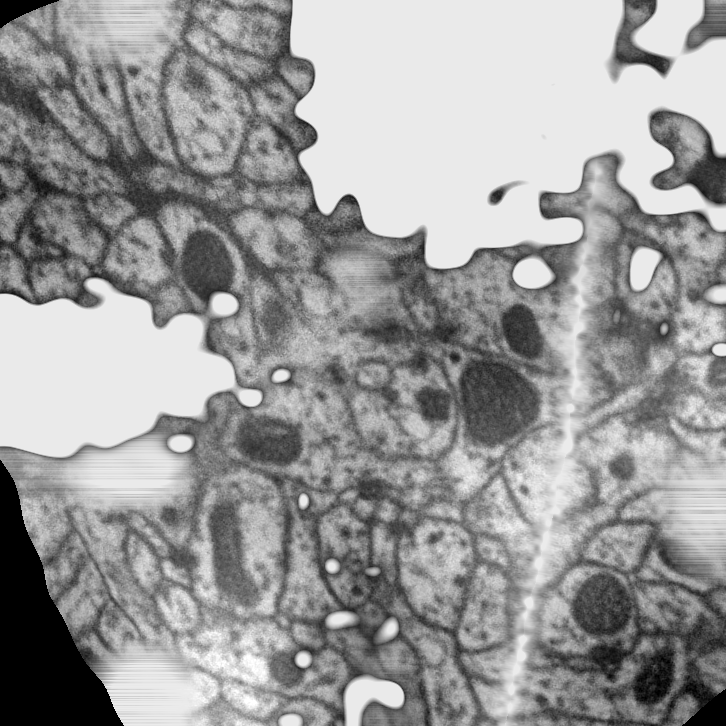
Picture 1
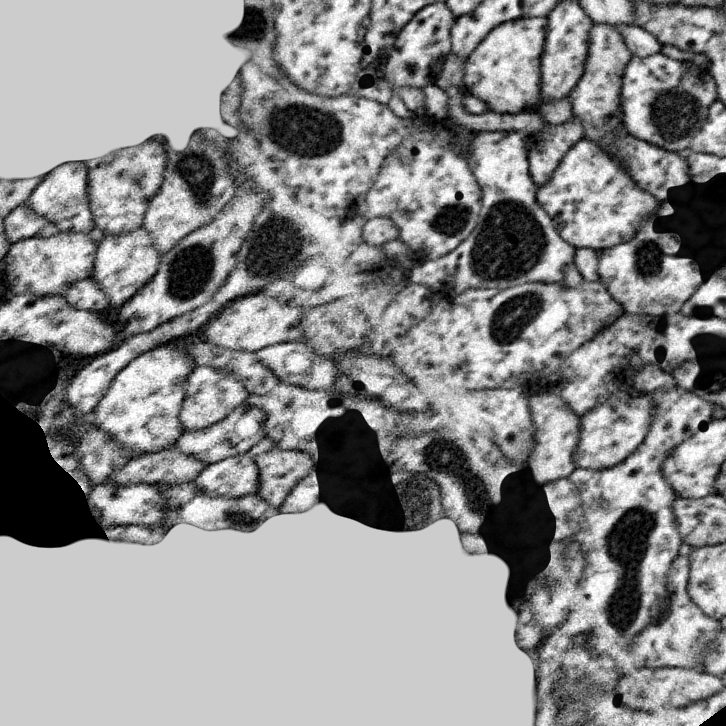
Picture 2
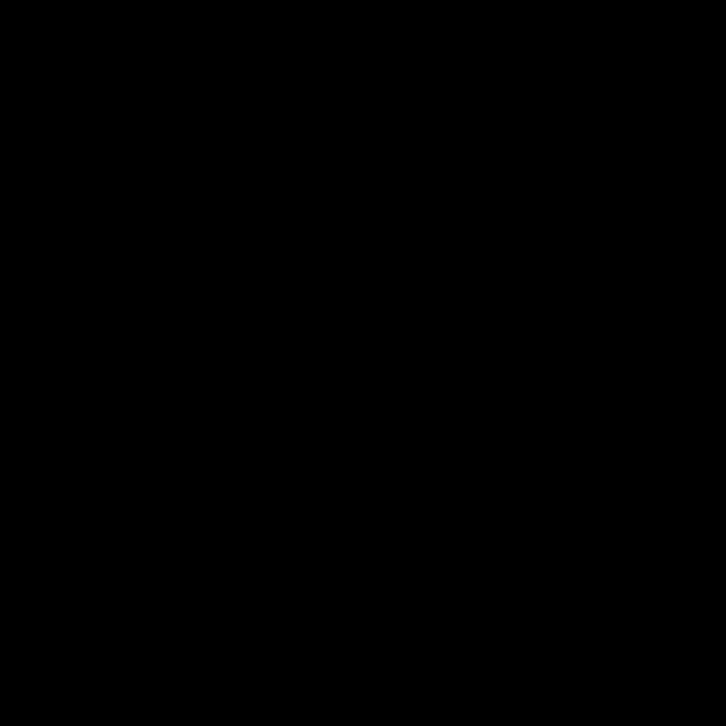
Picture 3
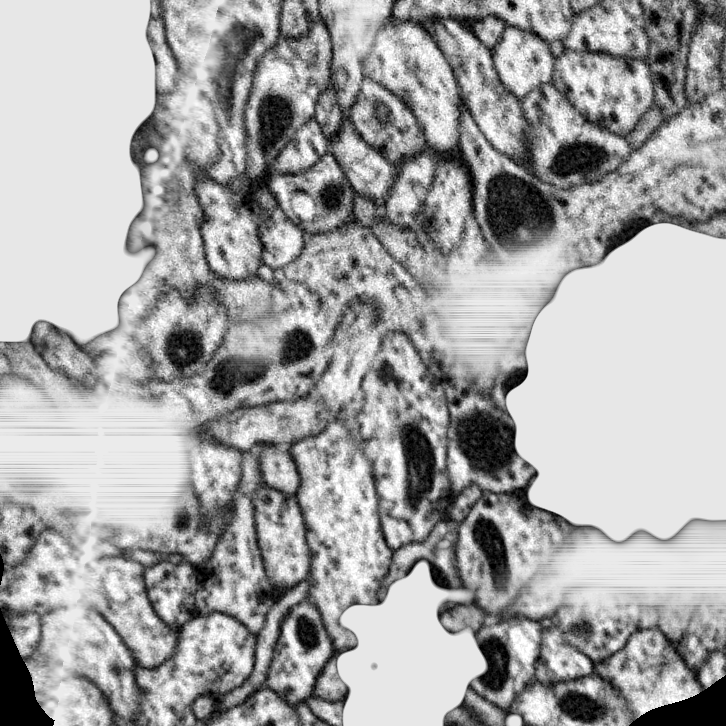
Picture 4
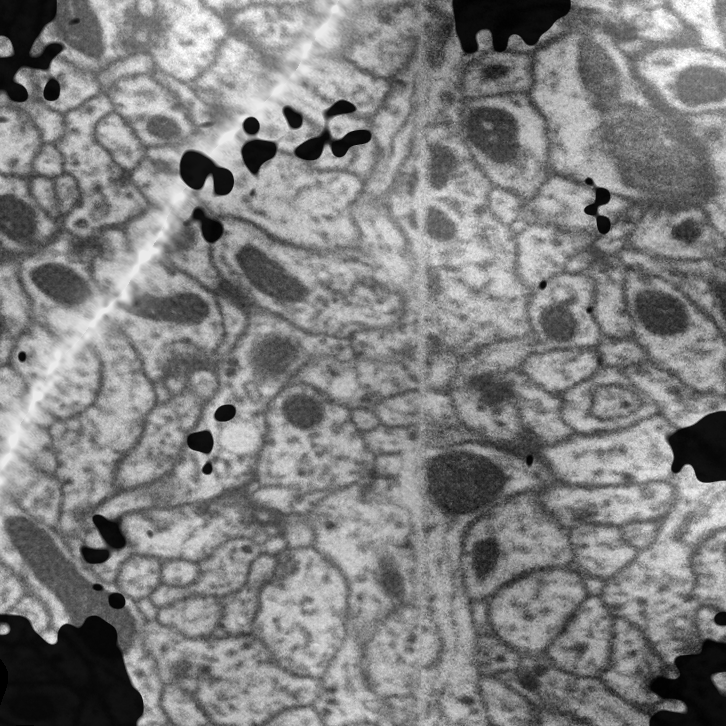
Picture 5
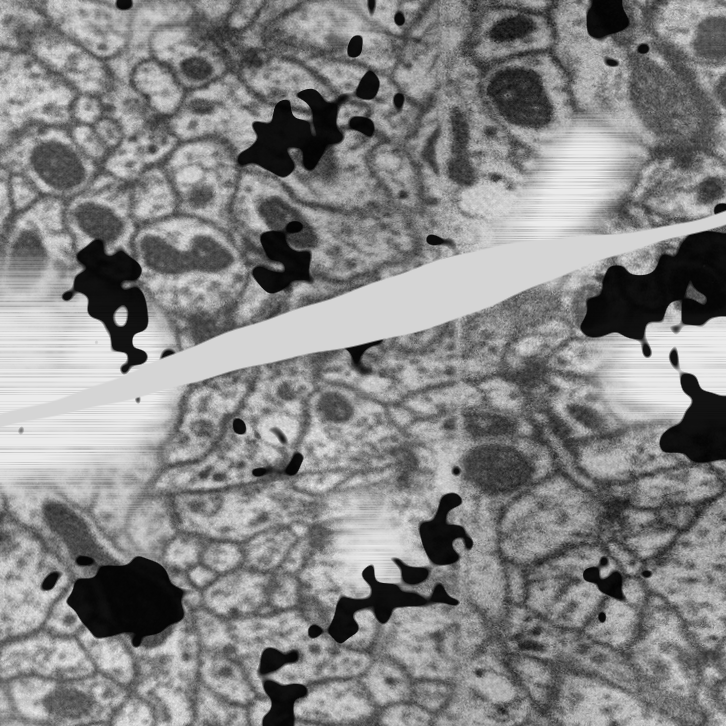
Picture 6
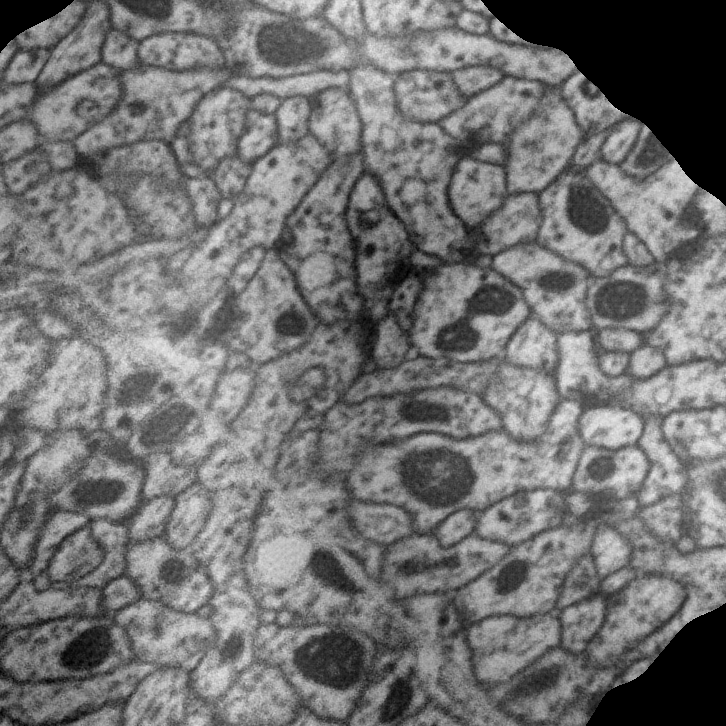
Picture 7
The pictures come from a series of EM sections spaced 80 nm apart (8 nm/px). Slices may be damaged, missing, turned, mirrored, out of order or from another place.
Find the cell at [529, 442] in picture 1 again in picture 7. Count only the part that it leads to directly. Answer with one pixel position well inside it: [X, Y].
[463, 312]

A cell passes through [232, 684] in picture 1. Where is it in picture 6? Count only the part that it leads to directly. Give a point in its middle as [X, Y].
[224, 677]

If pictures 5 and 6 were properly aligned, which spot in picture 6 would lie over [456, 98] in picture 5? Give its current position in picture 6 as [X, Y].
[477, 55]

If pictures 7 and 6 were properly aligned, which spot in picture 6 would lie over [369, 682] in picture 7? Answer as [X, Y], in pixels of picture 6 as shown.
[510, 62]

